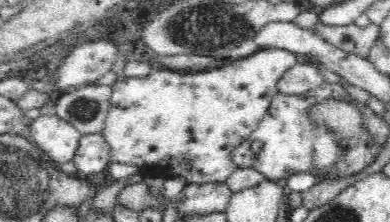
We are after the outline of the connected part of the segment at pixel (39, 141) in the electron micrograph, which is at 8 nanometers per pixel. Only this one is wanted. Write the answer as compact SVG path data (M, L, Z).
M40 115L30 124L29 142L35 144L51 161L60 165L74 159L82 134L57 115Z

